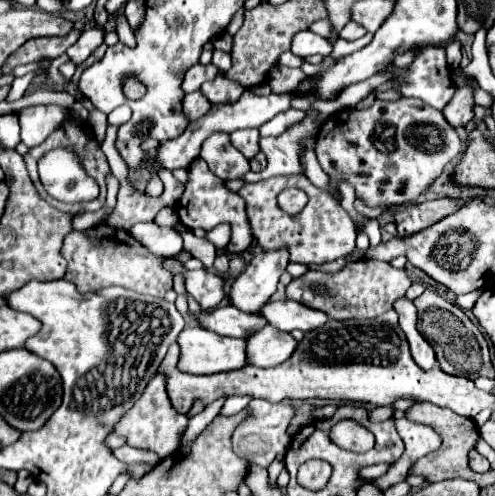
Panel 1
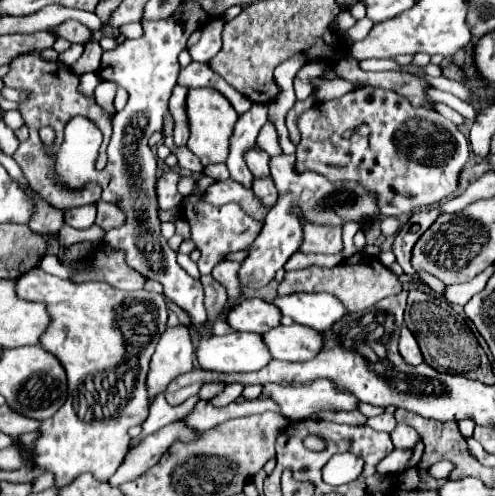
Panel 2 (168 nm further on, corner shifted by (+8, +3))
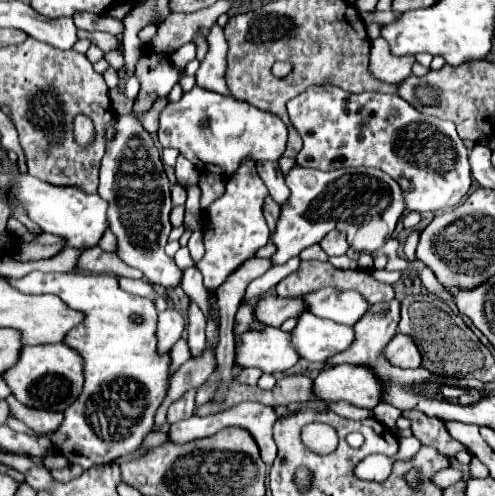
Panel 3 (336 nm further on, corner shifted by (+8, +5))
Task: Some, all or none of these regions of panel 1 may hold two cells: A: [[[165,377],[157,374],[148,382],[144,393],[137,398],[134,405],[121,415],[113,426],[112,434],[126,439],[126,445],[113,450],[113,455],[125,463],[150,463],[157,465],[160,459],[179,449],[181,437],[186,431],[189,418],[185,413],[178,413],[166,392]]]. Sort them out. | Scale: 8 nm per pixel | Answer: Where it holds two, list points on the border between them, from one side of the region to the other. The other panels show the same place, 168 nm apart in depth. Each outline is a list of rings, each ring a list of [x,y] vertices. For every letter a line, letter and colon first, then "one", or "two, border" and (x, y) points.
A: two, border (126, 445), (149, 450), (161, 458)

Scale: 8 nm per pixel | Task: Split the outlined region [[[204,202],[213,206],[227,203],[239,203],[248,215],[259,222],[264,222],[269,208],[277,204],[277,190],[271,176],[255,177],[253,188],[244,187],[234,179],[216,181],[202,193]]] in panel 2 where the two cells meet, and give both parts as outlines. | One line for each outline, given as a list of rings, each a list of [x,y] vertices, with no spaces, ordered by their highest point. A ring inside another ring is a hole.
[[[271,176],[269,177],[255,177],[253,180],[252,192],[260,199],[263,206],[272,208],[277,204],[277,190],[273,183]]]
[[[228,178],[225,181],[216,181],[202,193],[204,202],[213,206],[221,206],[227,203],[239,203],[248,215],[259,222],[264,222],[265,215],[269,208],[263,206],[260,199],[252,192],[252,188],[244,187],[234,179]]]

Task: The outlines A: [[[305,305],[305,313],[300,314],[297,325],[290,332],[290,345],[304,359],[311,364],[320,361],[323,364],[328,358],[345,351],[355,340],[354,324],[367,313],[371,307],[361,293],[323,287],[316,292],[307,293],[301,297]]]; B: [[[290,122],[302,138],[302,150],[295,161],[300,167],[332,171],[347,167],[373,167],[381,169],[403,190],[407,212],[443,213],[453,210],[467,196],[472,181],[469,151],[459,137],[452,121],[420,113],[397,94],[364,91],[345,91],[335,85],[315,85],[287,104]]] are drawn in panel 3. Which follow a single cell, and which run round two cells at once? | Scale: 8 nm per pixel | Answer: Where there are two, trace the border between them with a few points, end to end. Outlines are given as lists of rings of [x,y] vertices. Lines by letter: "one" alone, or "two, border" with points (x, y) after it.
A: two, border (305, 312), (312, 312), (316, 316), (352, 326)
B: one

